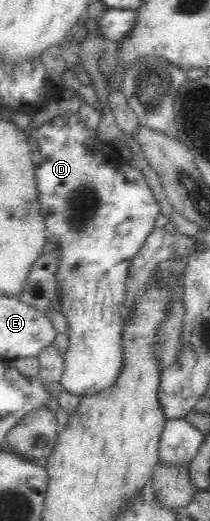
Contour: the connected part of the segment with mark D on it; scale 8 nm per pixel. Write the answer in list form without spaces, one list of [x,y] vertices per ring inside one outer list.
[[[74,112],[54,116],[30,133],[31,159],[36,172],[36,190],[40,215],[44,219],[47,237],[57,245],[58,257],[55,272],[59,312],[68,325],[68,347],[64,352],[62,388],[80,396],[97,393],[113,383],[121,369],[123,350],[122,306],[126,304],[128,268],[132,258],[147,244],[160,218],[161,208],[148,188],[144,174],[133,163],[121,159],[116,147],[100,140],[98,130],[88,128]]]

